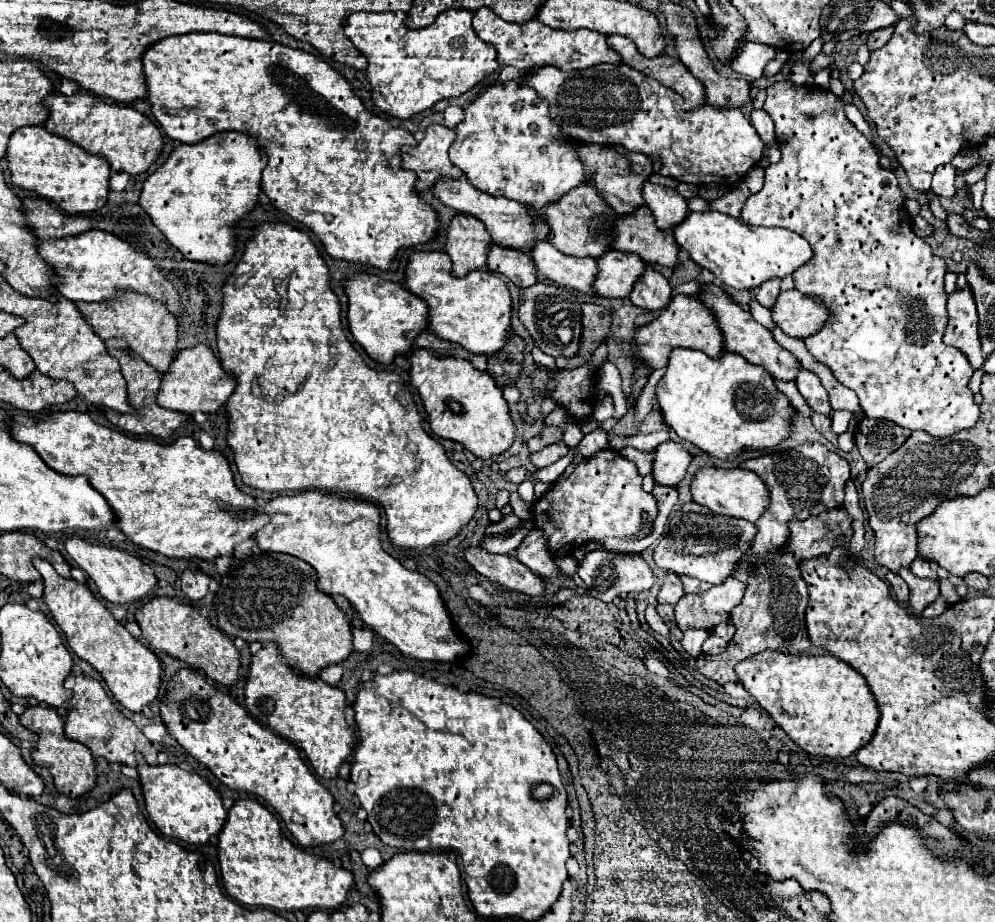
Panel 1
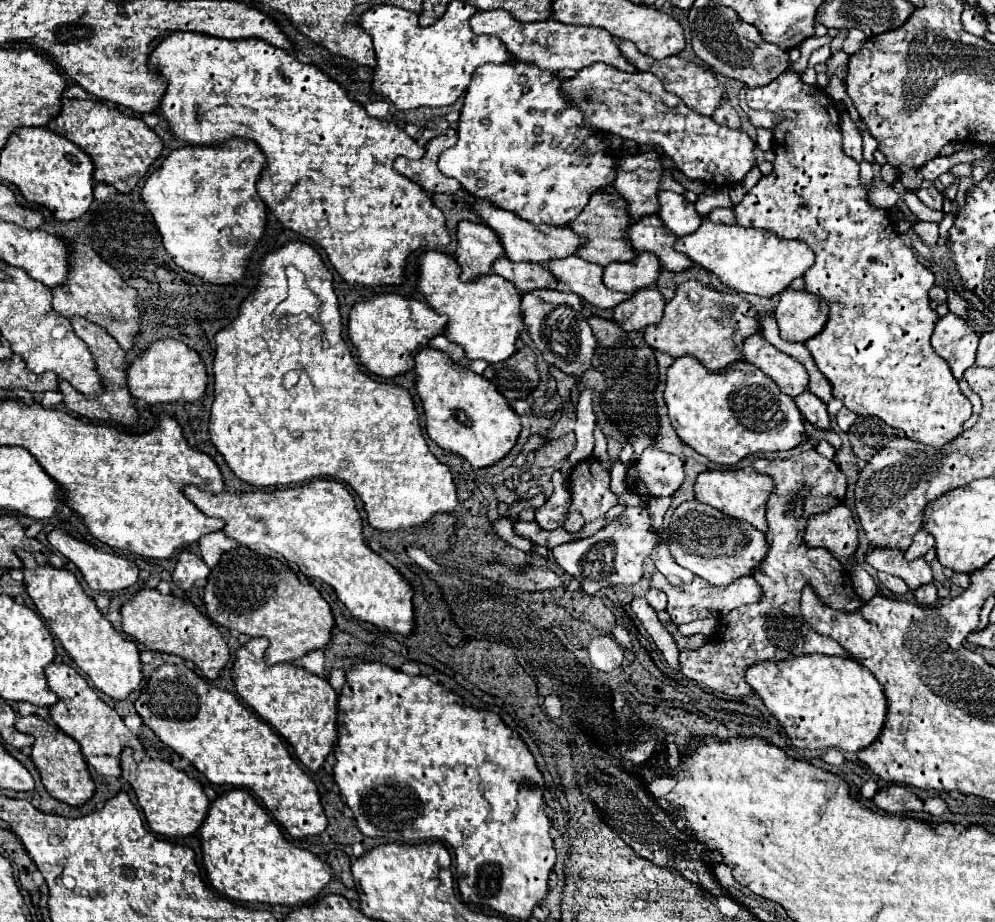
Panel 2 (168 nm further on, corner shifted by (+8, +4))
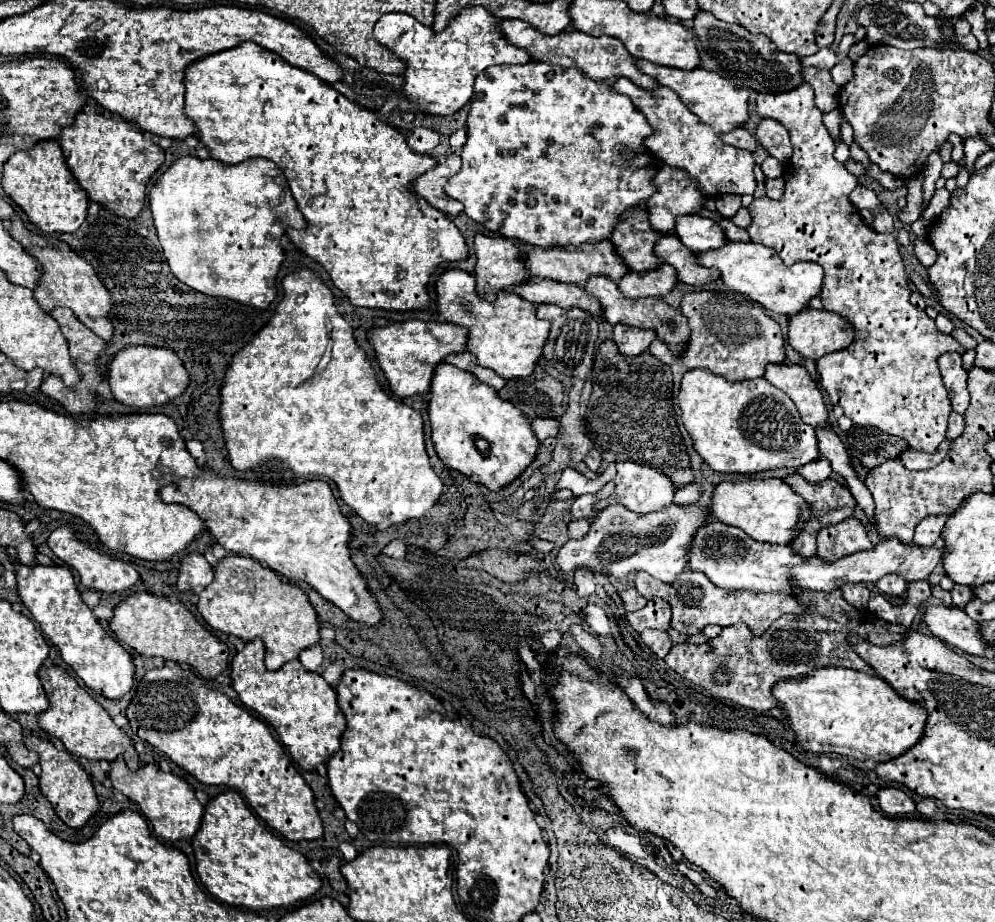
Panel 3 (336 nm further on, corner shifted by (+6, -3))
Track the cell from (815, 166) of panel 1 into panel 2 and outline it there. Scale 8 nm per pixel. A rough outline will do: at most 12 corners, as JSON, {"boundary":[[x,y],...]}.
{"boundary":[[821,86],[747,88],[773,172],[737,224],[811,246],[805,342],[851,412],[941,448],[971,402],[935,276],[869,202]]}

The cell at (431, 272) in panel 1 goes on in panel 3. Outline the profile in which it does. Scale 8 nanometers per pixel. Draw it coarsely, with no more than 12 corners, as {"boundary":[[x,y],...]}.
{"boundary":[[449,269],[437,309],[469,329],[467,351],[503,379],[529,377],[549,321],[515,293],[493,303]]}

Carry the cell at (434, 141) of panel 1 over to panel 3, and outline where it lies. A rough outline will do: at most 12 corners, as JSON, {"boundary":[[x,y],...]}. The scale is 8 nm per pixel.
{"boundary":[[451,153],[445,163],[415,181],[415,191],[447,215],[463,205],[443,193],[443,185],[461,169],[461,157]]}

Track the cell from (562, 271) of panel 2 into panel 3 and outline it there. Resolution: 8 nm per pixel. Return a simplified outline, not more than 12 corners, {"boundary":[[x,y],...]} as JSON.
{"boundary":[[607,277],[583,287],[601,299],[603,319],[653,329],[681,357],[687,317],[659,297],[629,299]]}

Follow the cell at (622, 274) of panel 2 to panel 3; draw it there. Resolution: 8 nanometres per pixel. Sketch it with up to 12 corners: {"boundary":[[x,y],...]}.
{"boundary":[[671,265],[631,271],[619,281],[627,297],[663,297],[677,285]]}

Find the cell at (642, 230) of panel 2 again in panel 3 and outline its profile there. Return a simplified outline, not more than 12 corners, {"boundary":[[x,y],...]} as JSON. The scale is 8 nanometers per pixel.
{"boundary":[[673,233],[657,241],[661,263],[677,269],[681,283],[701,287],[719,271],[697,265],[697,255]]}

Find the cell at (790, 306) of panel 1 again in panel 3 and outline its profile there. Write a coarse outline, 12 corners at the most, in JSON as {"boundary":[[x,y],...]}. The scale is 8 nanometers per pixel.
{"boundary":[[825,309],[789,319],[789,345],[811,361],[847,349],[853,325]]}

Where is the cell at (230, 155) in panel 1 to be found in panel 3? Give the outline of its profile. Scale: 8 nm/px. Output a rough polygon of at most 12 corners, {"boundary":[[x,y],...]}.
{"boundary":[[181,157],[149,199],[181,283],[263,311],[287,227],[273,161]]}

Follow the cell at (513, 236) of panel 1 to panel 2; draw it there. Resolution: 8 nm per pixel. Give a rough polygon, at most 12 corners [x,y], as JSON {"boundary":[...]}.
{"boundary":[[491,202],[477,214],[513,262],[545,264],[575,254],[581,236],[565,226],[523,222]]}

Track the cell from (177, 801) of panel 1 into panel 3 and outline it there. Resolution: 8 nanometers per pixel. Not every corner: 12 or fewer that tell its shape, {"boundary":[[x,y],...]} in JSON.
{"boundary":[[123,757],[109,779],[167,839],[197,833],[203,805],[157,765],[131,771]]}

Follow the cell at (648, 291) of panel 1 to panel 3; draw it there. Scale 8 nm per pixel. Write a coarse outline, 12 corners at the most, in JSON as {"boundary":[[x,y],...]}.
{"boundary":[[617,325],[613,341],[625,357],[649,349],[655,333]]}

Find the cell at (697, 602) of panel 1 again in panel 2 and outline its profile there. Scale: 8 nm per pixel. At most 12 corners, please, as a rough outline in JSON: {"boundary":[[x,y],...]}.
{"boundary":[[741,576],[729,586],[711,586],[695,578],[689,586],[671,586],[661,588],[675,626],[725,616],[733,608],[757,602],[759,584]]}

